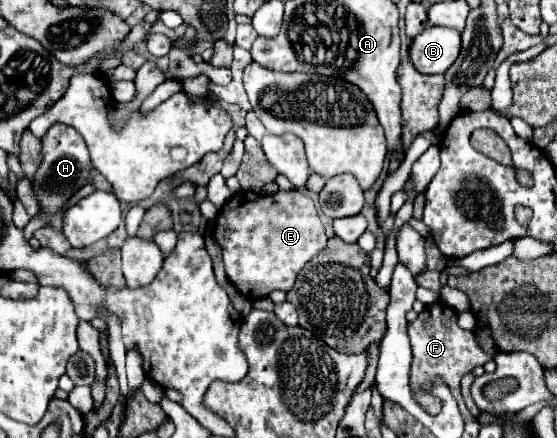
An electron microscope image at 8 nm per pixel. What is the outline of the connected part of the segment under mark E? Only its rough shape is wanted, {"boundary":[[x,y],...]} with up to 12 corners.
{"boundary":[[296,189],[236,193],[212,235],[250,301],[328,243]]}

